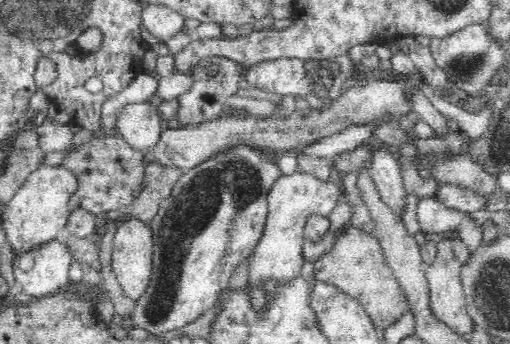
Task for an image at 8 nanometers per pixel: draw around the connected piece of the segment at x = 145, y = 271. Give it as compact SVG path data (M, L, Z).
M132 218L122 222L112 241L111 266L118 282L124 290L124 295L136 301L149 286L150 274L153 260L153 234L148 224L139 219Z

